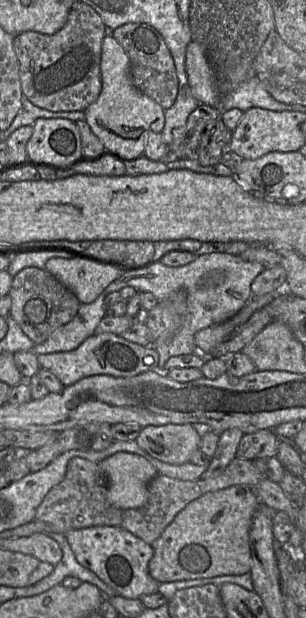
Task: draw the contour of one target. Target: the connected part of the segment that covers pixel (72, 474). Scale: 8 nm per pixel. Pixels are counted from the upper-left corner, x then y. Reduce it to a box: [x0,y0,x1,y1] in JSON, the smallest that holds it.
[35,457,267,545]

